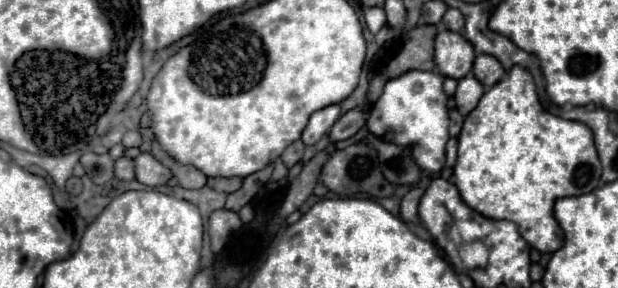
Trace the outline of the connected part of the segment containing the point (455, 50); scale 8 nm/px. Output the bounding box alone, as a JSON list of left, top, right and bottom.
[434,30,474,80]

